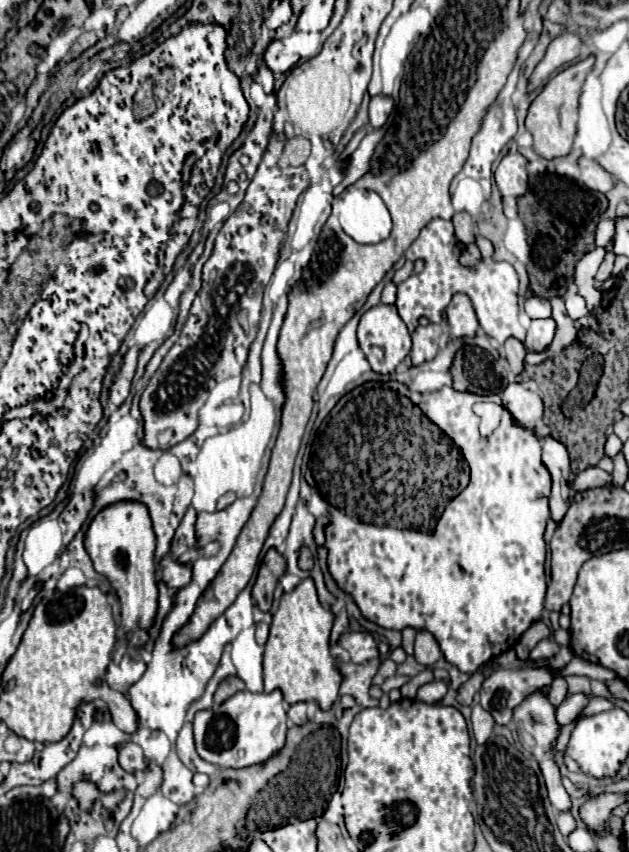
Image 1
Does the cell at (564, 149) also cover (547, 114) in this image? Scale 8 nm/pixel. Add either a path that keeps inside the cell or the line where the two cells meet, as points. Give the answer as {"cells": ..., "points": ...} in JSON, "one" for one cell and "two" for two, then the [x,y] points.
{"cells":"one","points":[[555,131]]}

